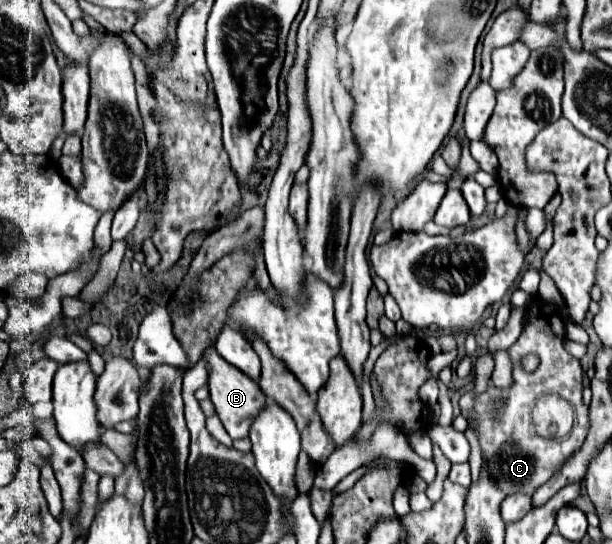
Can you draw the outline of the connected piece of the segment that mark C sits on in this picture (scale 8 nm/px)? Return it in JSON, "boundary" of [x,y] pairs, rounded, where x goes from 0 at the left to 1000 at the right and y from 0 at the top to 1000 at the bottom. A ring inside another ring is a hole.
{"boundary":[[[871,544],[868,559],[861,563],[858,599],[848,625],[828,643],[835,669],[838,669],[838,710],[832,713],[802,713],[796,724],[776,728],[770,754],[753,754],[753,765],[763,768],[766,787],[779,794],[779,809],[789,831],[789,846],[806,890],[832,908],[864,908],[887,893],[917,857],[949,827],[956,813],[956,798],[962,794],[962,750],[953,739],[953,680],[943,658],[936,658],[920,640],[923,632],[923,592],[913,570],[904,559],[887,555],[881,544]],[[855,651],[877,651],[884,669],[874,684],[858,684],[851,676]],[[884,721],[904,721],[923,732],[940,754],[940,776],[930,798],[910,805],[887,805],[877,798],[874,779],[868,776],[868,746],[884,728]],[[822,732],[825,750],[822,757],[806,768],[802,743],[806,735]]]}

